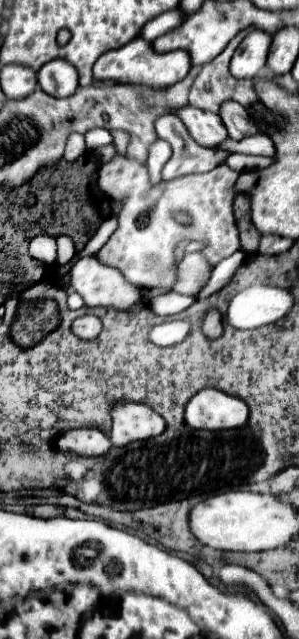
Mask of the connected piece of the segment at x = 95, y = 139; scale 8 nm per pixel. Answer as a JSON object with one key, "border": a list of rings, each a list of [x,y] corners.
{"border":[[[96,128],[96,130],[90,130],[86,132],[86,146],[88,150],[98,150],[102,146],[108,146],[112,144],[112,134],[108,130],[102,130],[102,128]]]}

